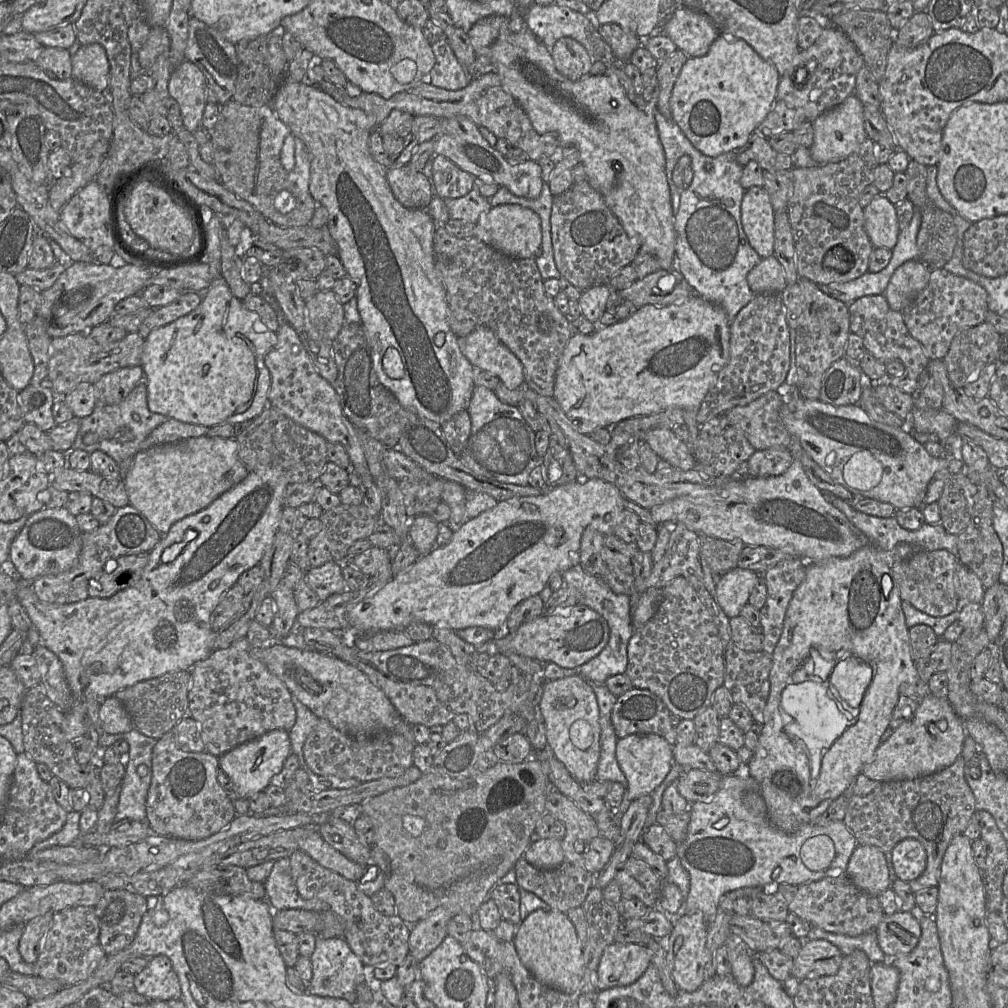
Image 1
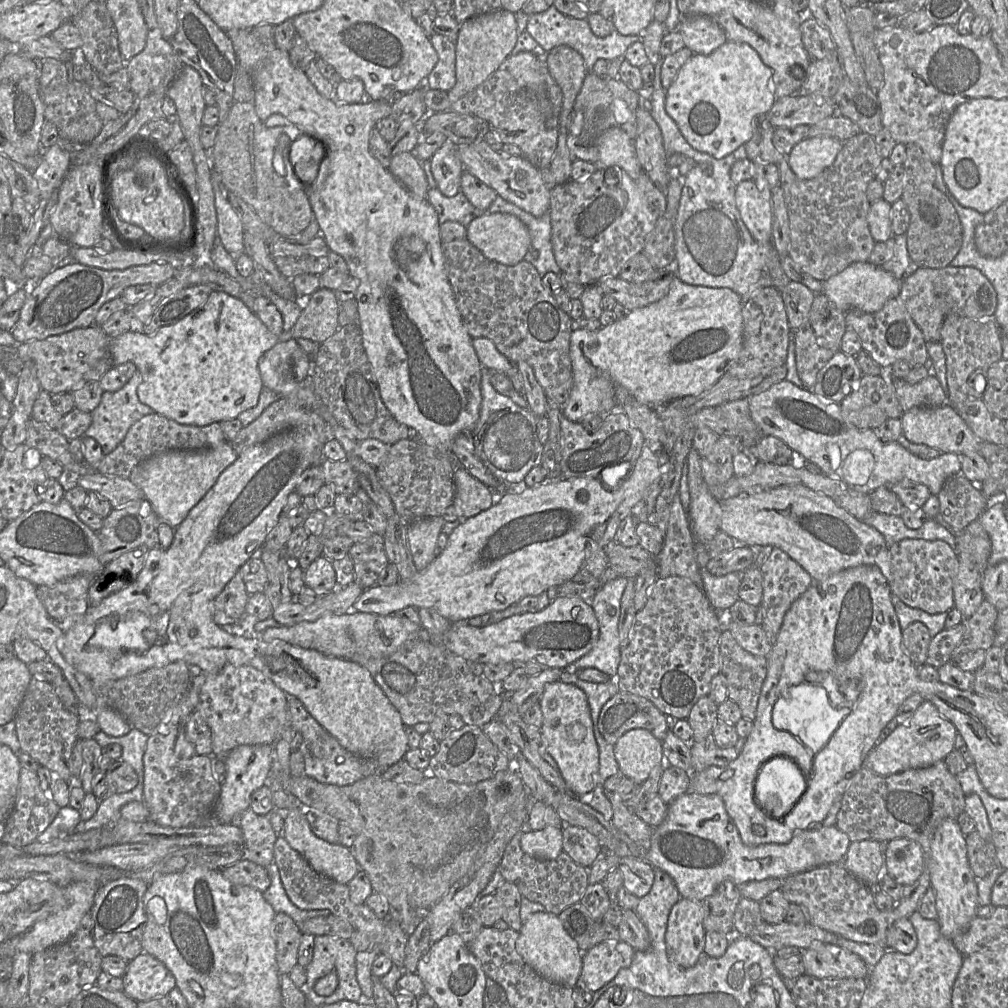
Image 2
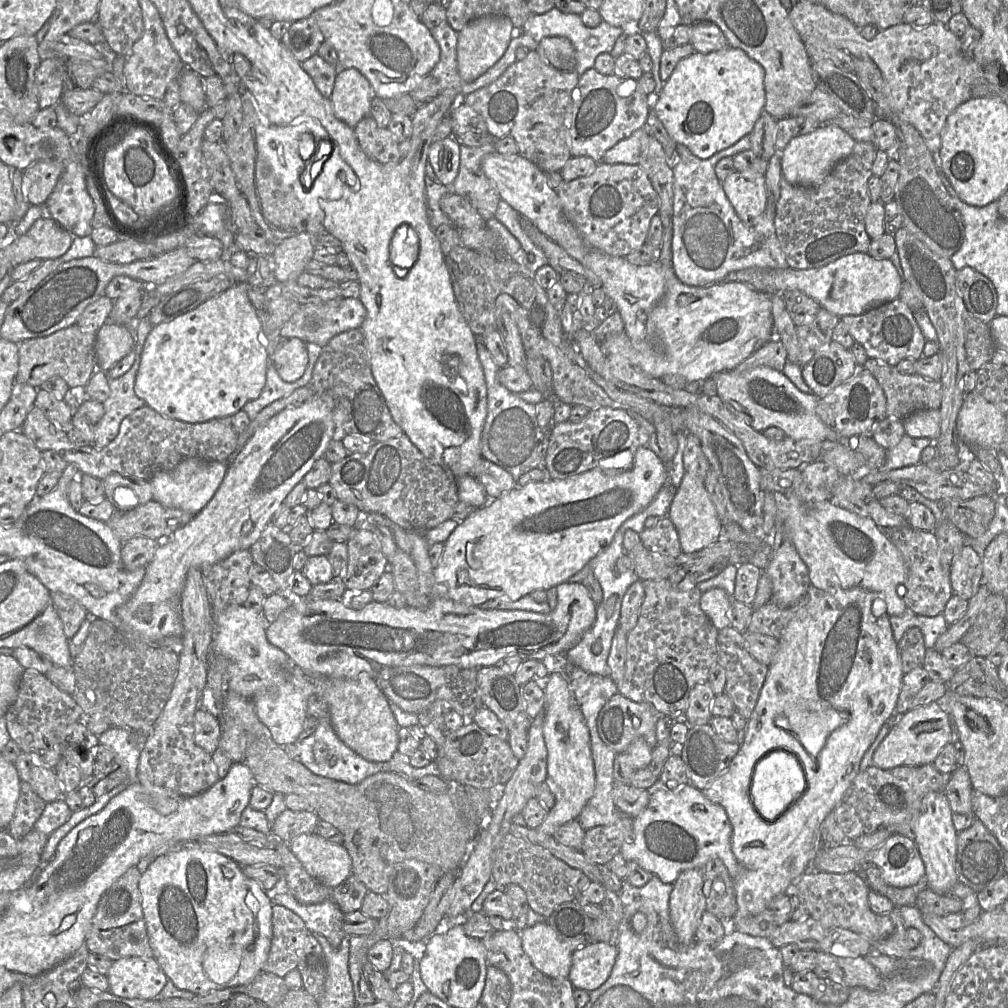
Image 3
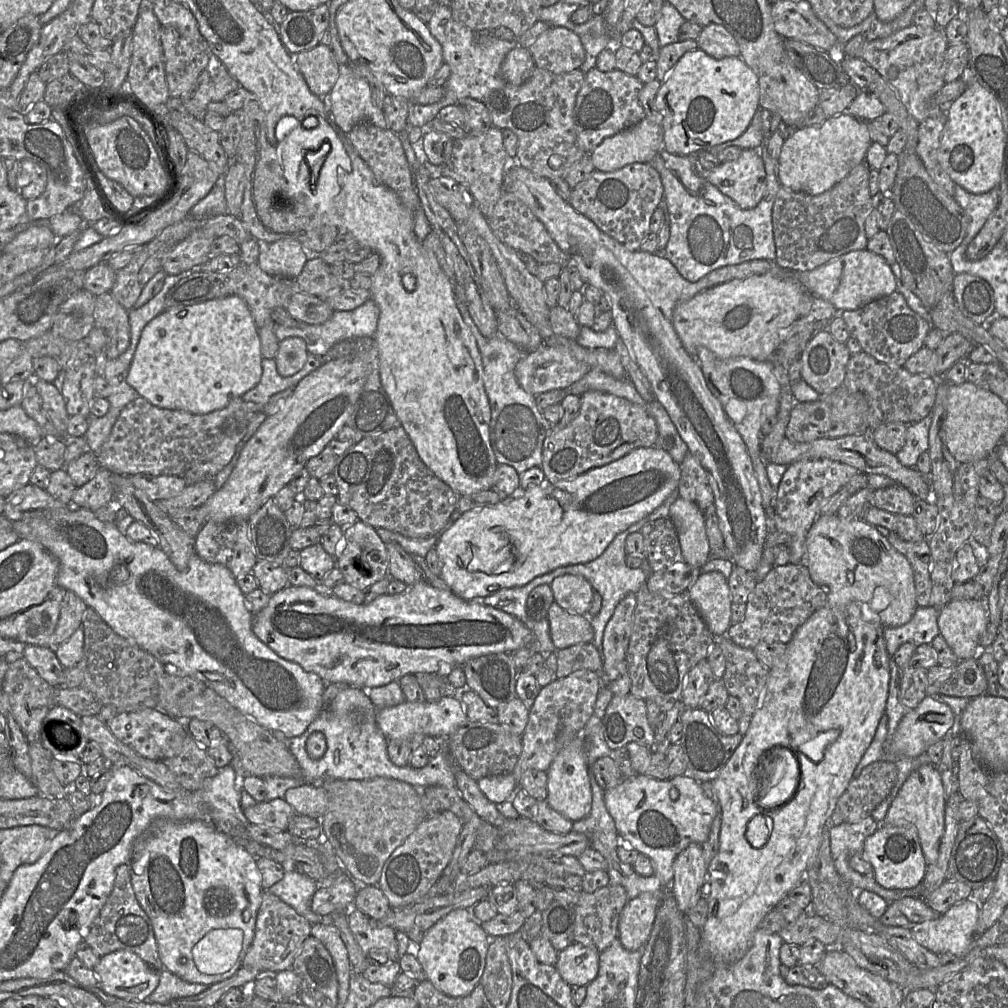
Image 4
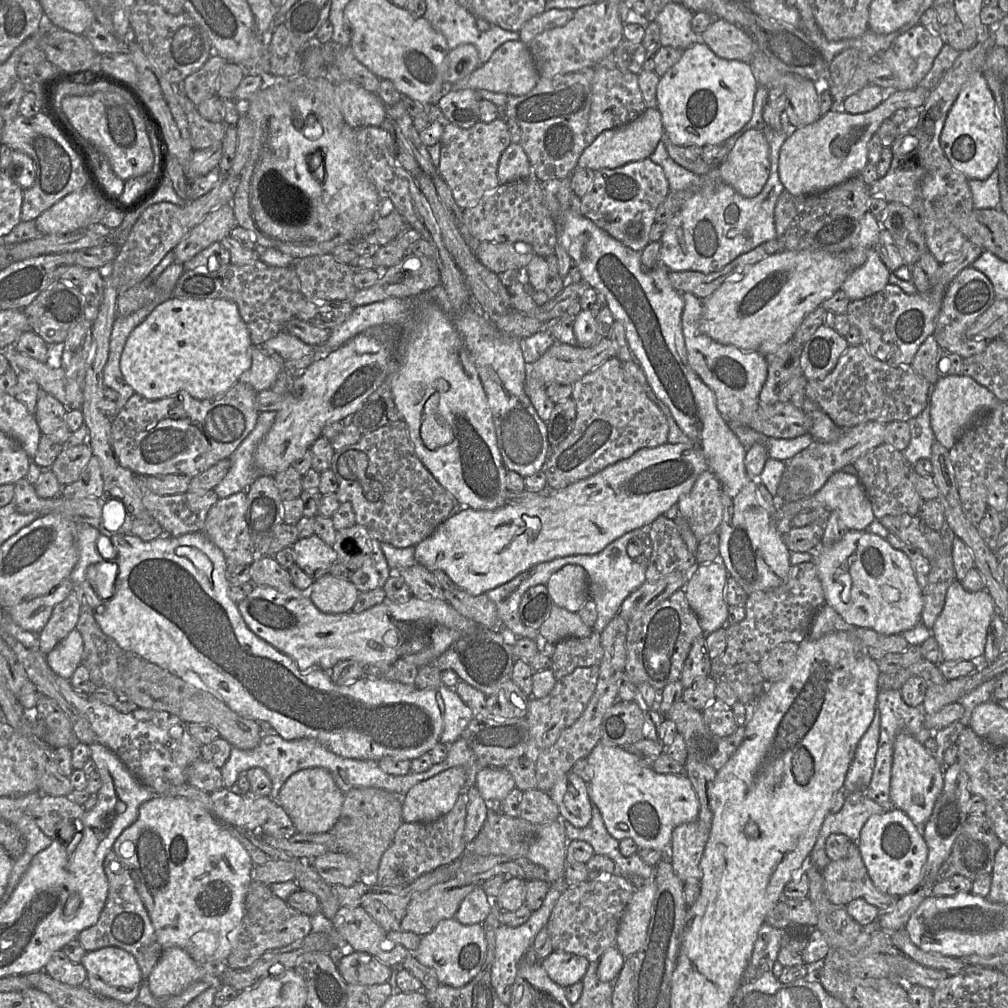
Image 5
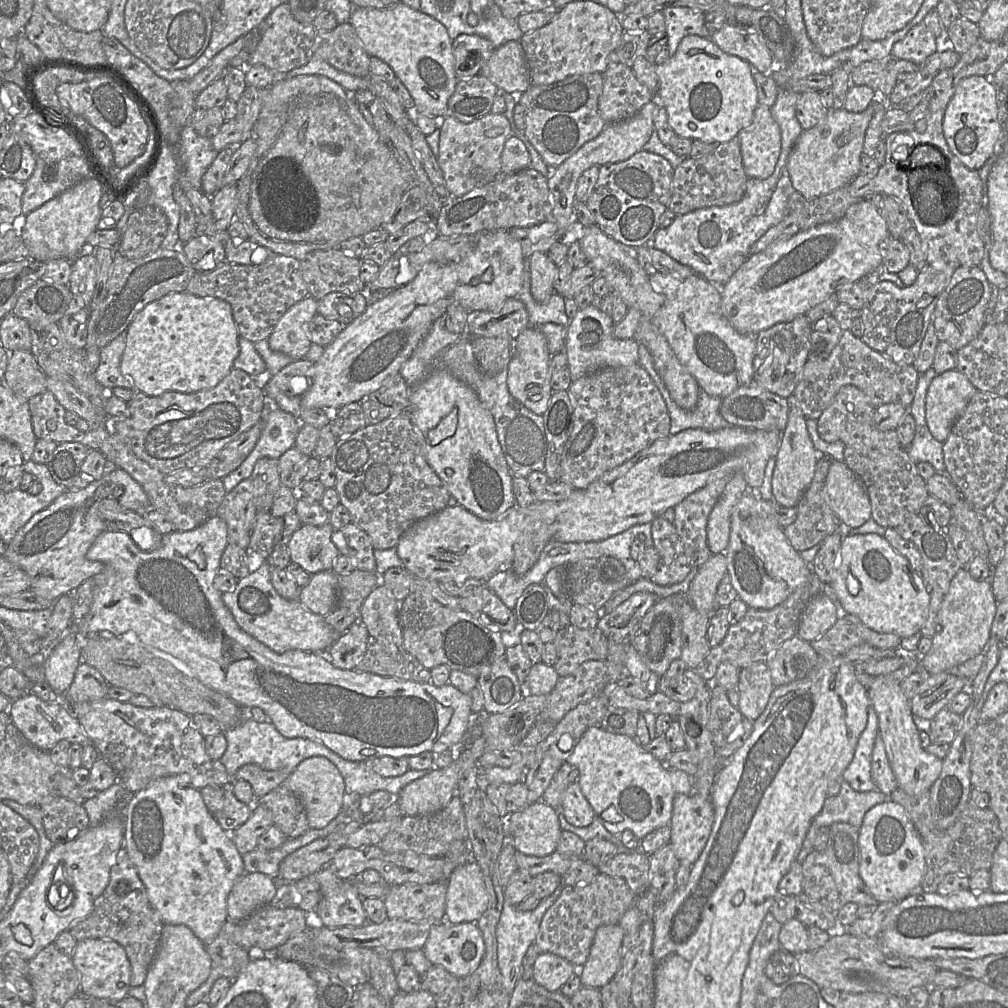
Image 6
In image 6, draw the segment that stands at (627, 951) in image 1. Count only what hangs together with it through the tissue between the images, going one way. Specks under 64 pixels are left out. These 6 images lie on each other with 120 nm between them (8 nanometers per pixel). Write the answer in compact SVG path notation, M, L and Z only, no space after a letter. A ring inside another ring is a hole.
M540 953L533 964L532 979L549 992L557 992L576 973L576 967L553 953Z

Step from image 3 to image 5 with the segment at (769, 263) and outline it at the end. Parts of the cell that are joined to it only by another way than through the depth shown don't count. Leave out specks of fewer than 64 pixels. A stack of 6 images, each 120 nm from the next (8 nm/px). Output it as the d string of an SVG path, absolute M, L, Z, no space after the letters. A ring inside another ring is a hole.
M758 84L754 98L753 115L748 123L722 145L733 147L736 140L748 129L763 129L770 146L770 174L762 191L755 197L747 198L732 186L721 184L713 194L700 191L700 176L676 163L660 141L650 159L660 165L669 183L670 191L690 190L692 195L681 210L666 224L660 239L659 262L669 271L697 271L704 274L719 271L740 255L751 251L760 244L777 238L775 227L775 207L780 195L785 191L779 177L779 156L788 134L765 125L763 108L768 103L768 88Z

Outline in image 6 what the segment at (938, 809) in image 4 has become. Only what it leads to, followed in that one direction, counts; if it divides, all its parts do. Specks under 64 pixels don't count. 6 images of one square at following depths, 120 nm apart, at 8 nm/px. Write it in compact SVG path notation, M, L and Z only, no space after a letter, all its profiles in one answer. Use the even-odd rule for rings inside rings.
M885 676L877 677L868 688L870 705L877 713L888 761L898 787L909 795L918 795L930 790L938 779L943 760L927 752L921 745L919 730L914 722L911 702L904 695L901 684Z

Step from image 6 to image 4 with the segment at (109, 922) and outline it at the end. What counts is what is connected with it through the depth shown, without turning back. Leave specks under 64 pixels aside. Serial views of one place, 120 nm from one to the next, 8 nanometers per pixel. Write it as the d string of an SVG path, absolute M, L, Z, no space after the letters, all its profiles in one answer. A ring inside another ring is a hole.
M128 864L117 867L113 890L86 935L84 943L100 957L119 950L131 951L155 971L160 973L163 970L152 923L136 898Z

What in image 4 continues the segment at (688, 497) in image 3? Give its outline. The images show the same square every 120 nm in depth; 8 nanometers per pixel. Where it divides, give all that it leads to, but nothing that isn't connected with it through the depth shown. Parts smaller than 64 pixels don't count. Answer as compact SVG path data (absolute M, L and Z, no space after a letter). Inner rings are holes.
M678 497L671 504L668 517L677 531L685 563L703 567L711 558L704 513L695 503Z

